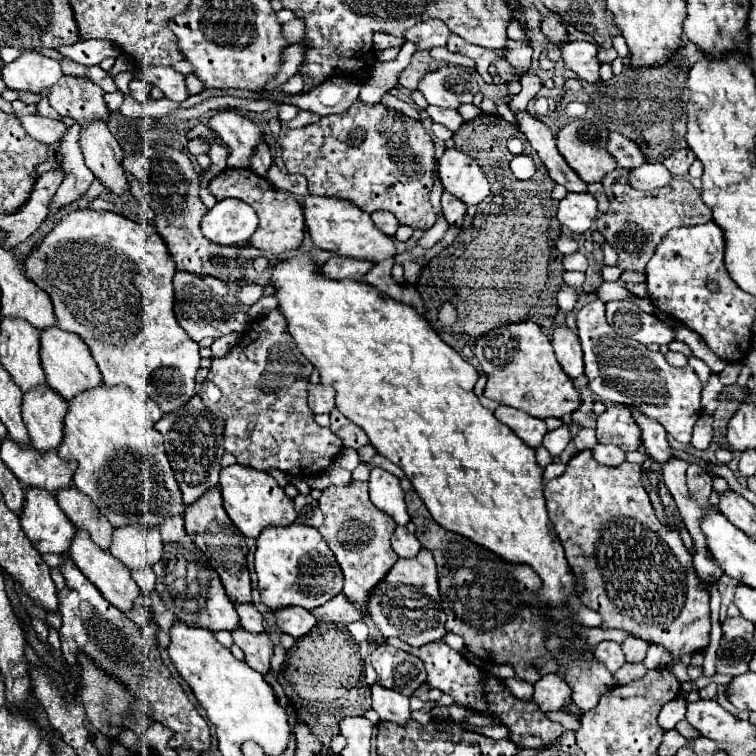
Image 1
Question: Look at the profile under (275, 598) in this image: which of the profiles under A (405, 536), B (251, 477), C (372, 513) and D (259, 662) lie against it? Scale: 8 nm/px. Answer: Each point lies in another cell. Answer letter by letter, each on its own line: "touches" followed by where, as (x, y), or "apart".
A: apart
B: touches (272, 525)
C: touches (334, 555)
D: apart

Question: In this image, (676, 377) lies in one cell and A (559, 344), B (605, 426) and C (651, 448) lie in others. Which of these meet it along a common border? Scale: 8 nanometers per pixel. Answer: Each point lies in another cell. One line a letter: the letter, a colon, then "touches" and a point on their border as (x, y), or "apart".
A: touches (582, 352)
B: touches (622, 405)
C: touches (651, 419)

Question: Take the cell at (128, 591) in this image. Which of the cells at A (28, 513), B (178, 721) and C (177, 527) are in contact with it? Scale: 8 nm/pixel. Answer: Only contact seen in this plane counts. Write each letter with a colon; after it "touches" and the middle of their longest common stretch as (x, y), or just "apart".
A: touches (71, 543)
B: touches (93, 584)
C: apart

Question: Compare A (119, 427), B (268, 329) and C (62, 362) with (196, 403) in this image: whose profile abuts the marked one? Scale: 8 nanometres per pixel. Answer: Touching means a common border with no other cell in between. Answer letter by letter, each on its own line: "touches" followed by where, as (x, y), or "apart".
A: touches (170, 464)
B: touches (216, 415)
C: apart

